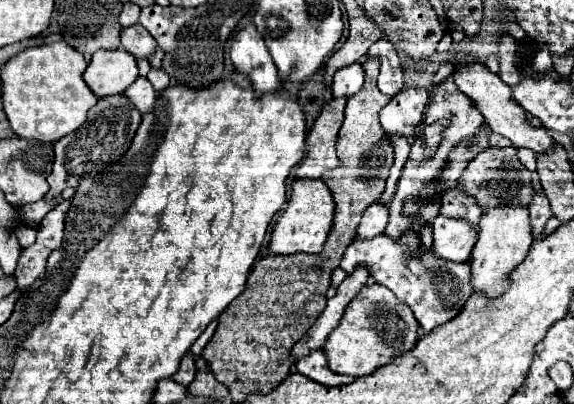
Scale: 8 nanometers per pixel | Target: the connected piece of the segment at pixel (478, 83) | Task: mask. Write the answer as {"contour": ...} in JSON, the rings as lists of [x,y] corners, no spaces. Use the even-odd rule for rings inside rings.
{"contour":[[[454,57],[452,65],[454,65],[452,77],[454,77],[456,87],[476,103],[478,111],[484,115],[486,123],[490,125],[490,129],[494,133],[498,133],[502,137],[508,137],[514,147],[528,147],[536,153],[550,153],[554,149],[556,141],[552,139],[552,135],[544,127],[536,129],[528,123],[526,111],[510,99],[510,87],[496,73],[492,73],[482,61],[472,59],[472,57],[464,57],[464,59]]]}

